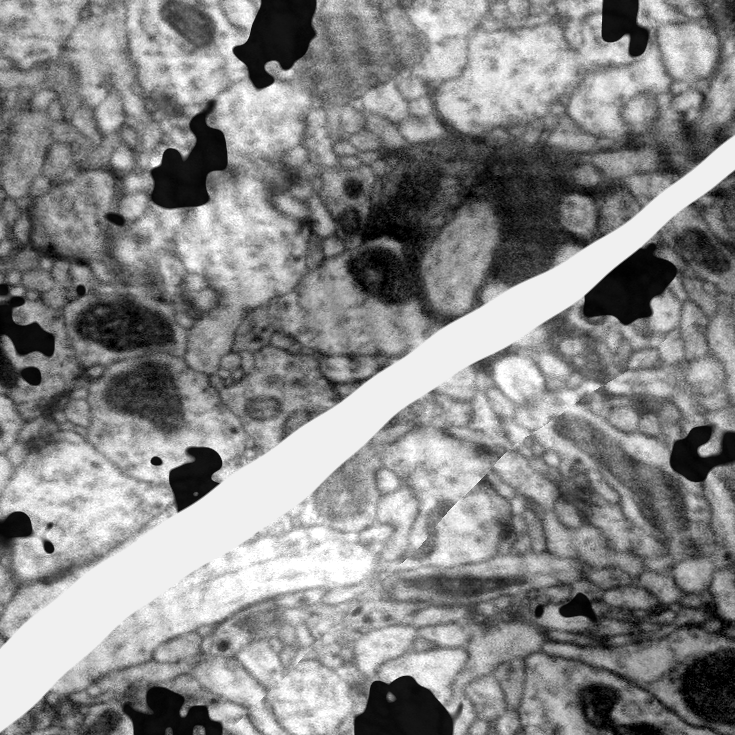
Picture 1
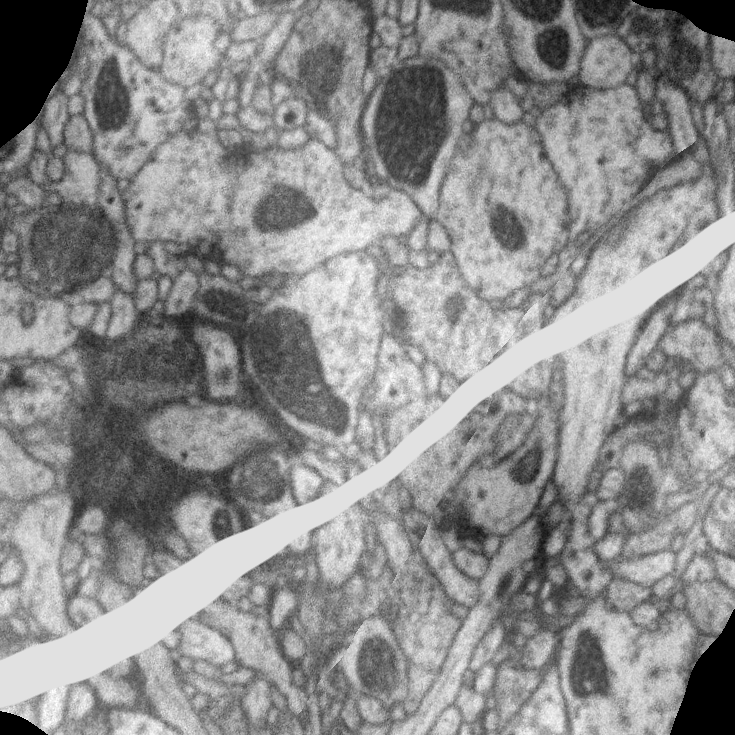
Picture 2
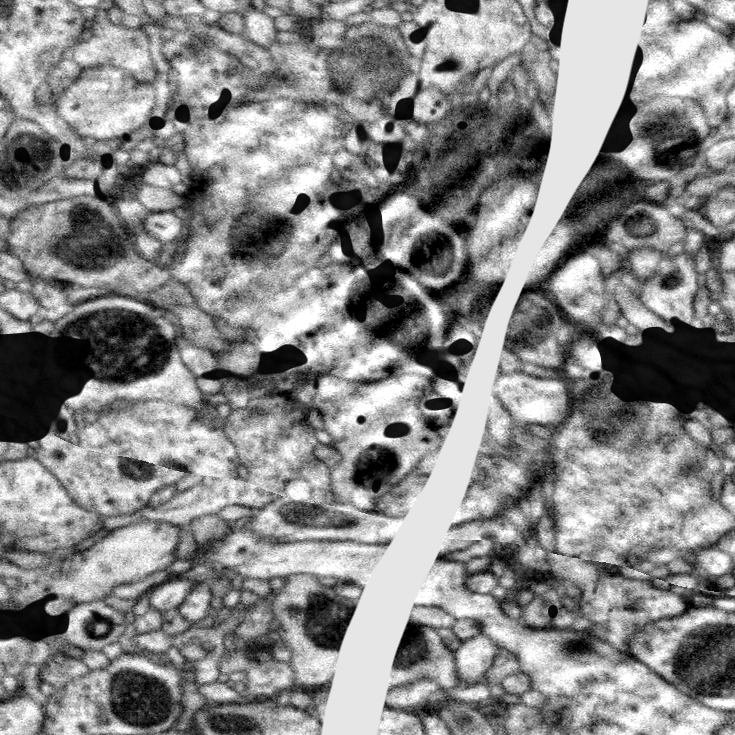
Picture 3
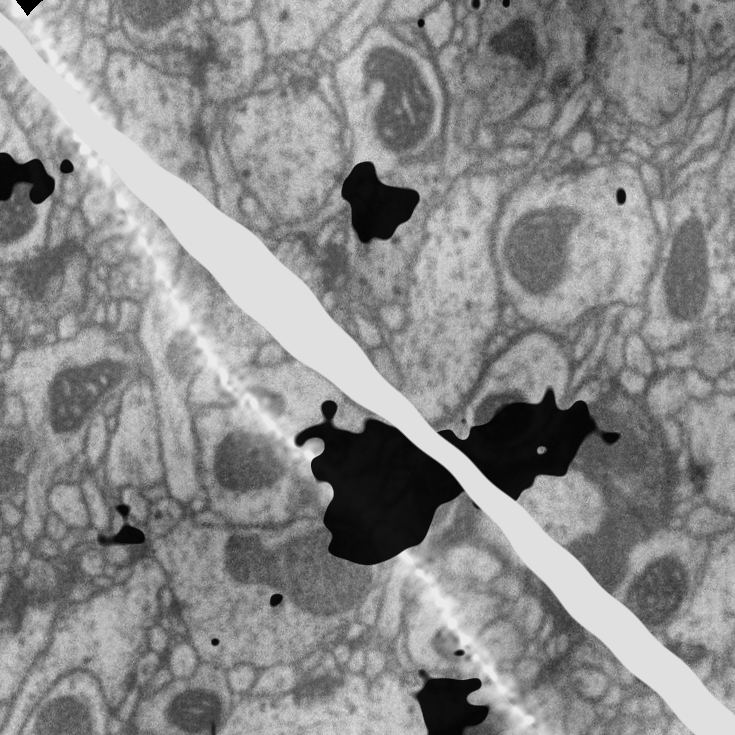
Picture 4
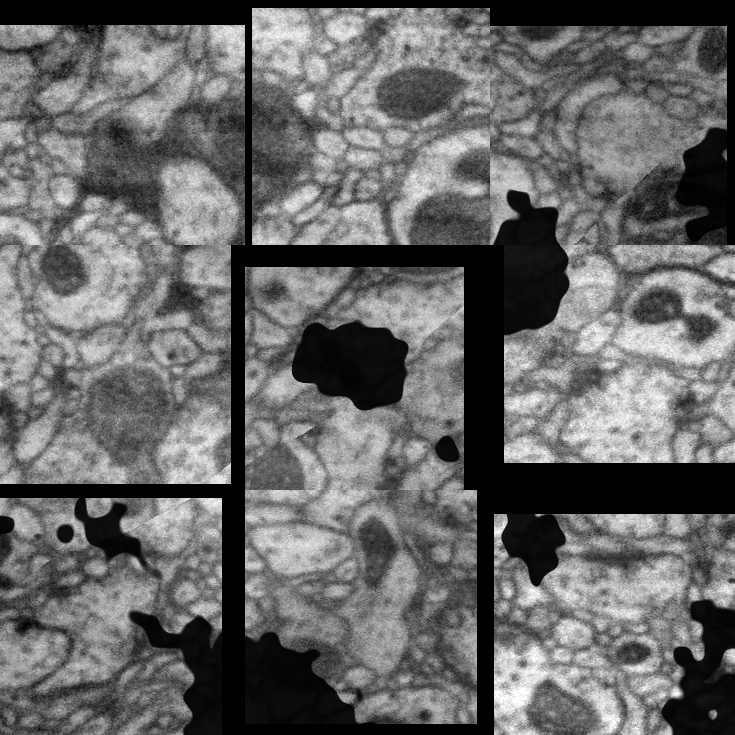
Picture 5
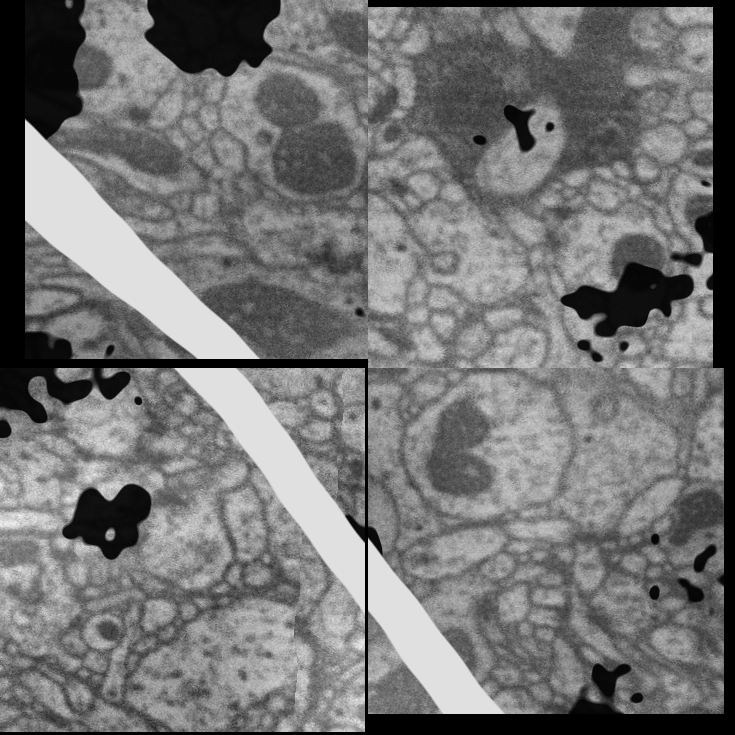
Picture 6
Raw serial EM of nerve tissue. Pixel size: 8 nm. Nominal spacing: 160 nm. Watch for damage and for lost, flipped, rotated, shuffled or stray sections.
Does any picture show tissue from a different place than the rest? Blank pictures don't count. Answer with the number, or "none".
none

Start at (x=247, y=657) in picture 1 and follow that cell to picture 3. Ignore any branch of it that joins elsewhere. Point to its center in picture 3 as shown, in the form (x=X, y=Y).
(x=197, y=607)

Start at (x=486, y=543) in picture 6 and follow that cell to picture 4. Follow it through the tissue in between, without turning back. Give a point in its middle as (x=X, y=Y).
(x=132, y=459)

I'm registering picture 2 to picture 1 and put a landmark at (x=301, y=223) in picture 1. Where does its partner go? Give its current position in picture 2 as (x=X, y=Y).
(x=254, y=259)

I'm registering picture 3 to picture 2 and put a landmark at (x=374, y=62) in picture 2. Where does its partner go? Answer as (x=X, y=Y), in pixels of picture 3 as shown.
(x=74, y=293)

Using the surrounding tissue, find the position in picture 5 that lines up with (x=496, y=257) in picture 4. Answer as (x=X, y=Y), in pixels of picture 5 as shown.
(x=426, y=290)

